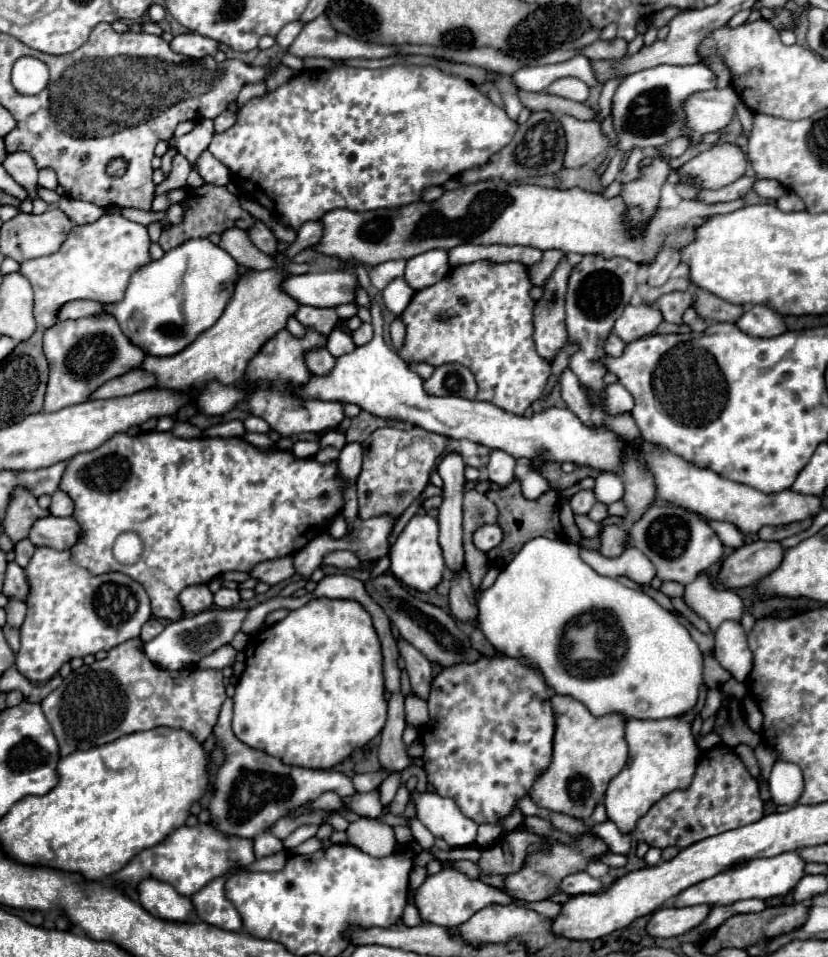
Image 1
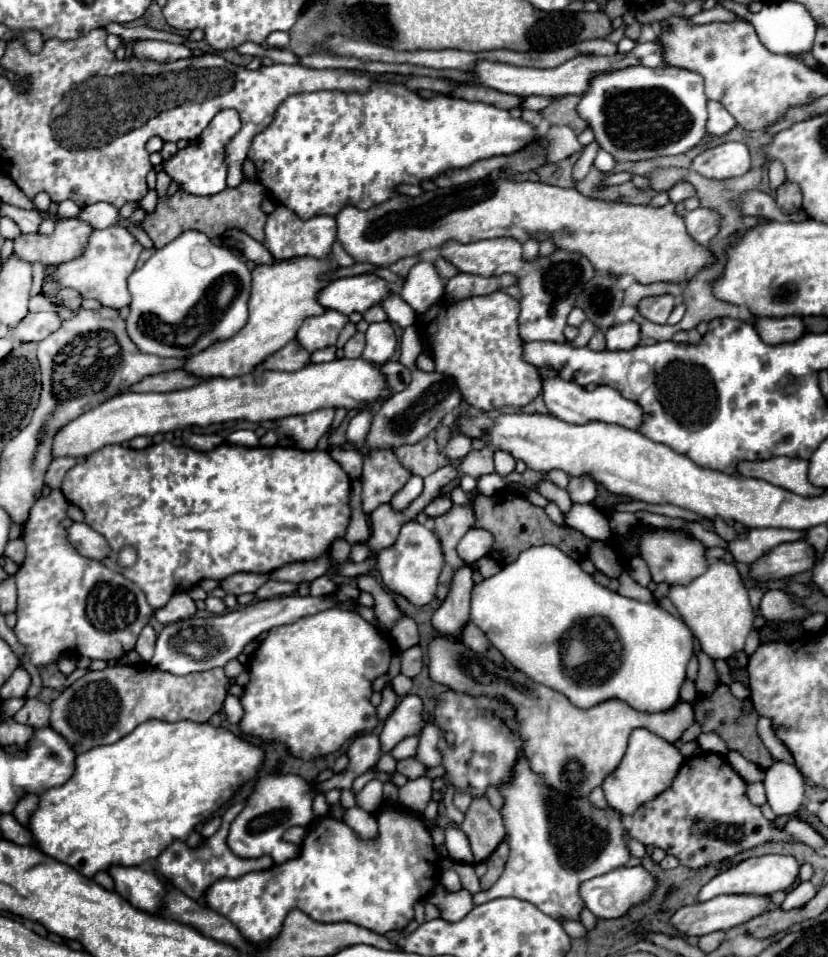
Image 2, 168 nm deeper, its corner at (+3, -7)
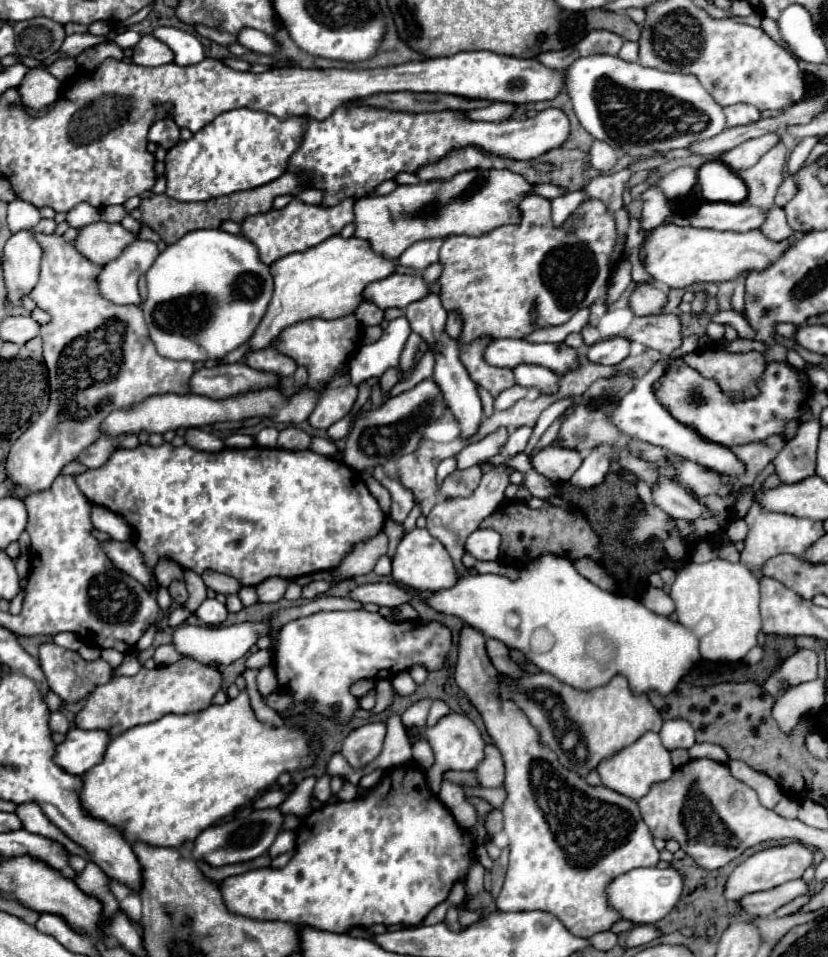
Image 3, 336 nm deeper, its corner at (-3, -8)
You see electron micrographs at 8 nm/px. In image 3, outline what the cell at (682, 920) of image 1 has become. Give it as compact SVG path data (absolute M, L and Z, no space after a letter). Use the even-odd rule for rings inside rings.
M788 881L784 885L778 885L774 889L768 891L758 891L758 893L750 893L742 899L738 899L736 903L746 909L746 913L750 913L750 917L768 917L772 915L776 909L780 909L782 905L790 903L792 899L796 899L798 895L810 893L810 887L802 881Z

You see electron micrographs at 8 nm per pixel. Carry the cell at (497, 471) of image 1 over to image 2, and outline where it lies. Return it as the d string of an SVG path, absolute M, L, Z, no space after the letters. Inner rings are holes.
M496 450L496 454L494 454L494 464L496 464L496 474L506 476L506 474L510 474L510 472L514 470L516 460L514 460L514 456L512 456L510 452L506 452L506 450Z

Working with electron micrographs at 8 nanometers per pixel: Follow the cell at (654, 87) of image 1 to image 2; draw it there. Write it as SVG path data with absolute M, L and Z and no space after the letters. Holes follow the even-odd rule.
M628 66L614 72L594 72L576 112L592 128L600 148L616 160L648 160L682 154L706 136L706 94L700 74L684 68Z

